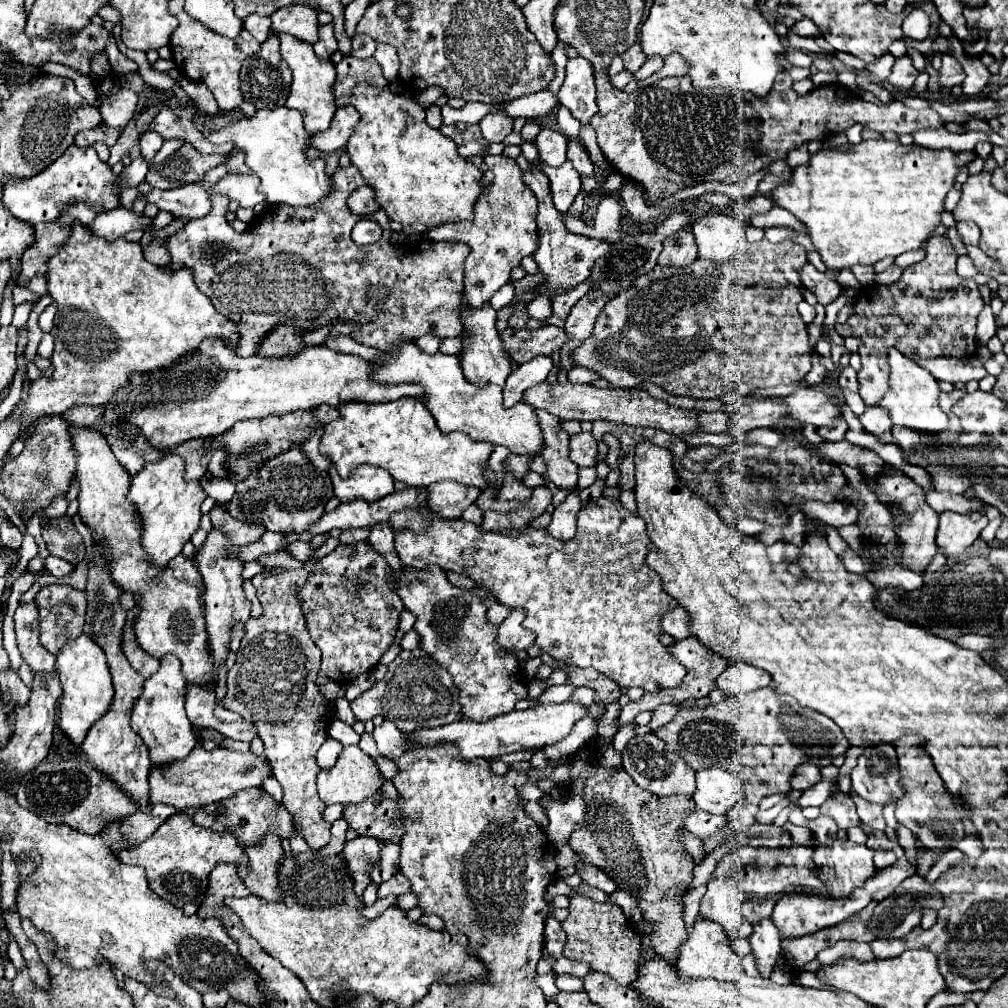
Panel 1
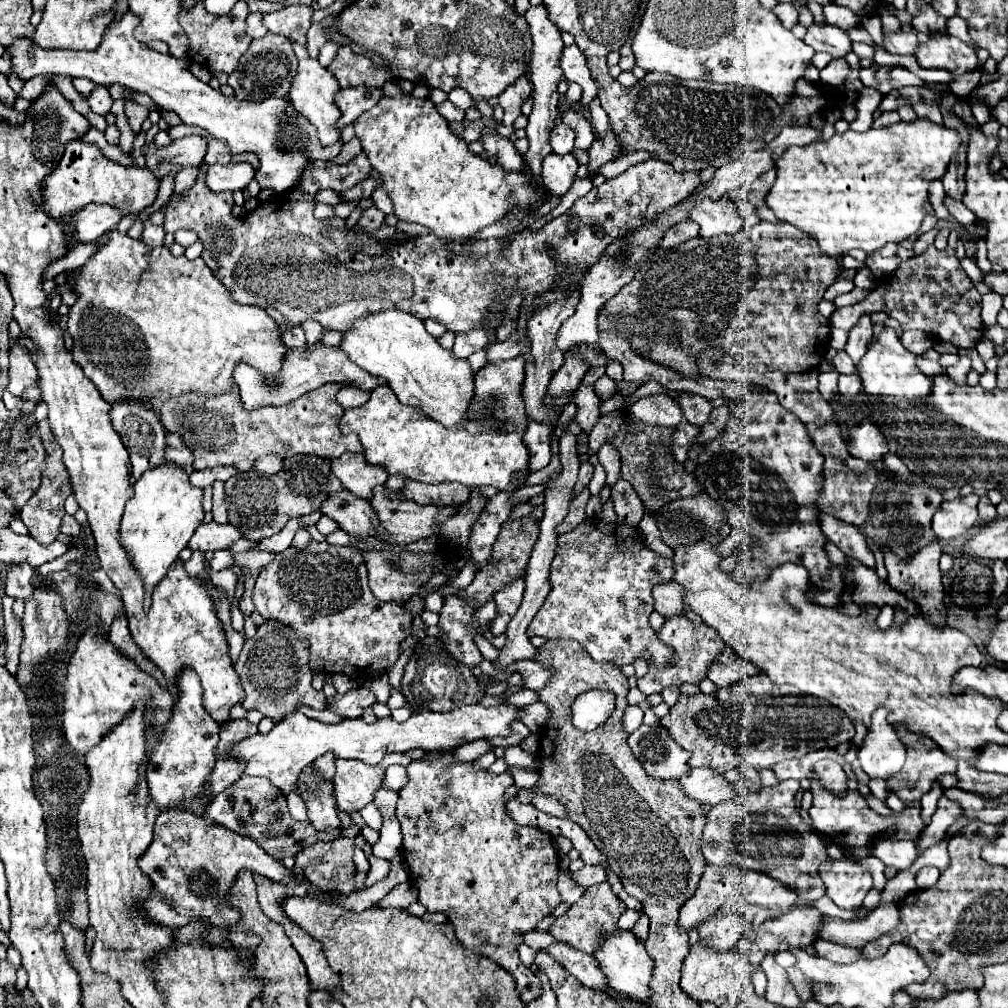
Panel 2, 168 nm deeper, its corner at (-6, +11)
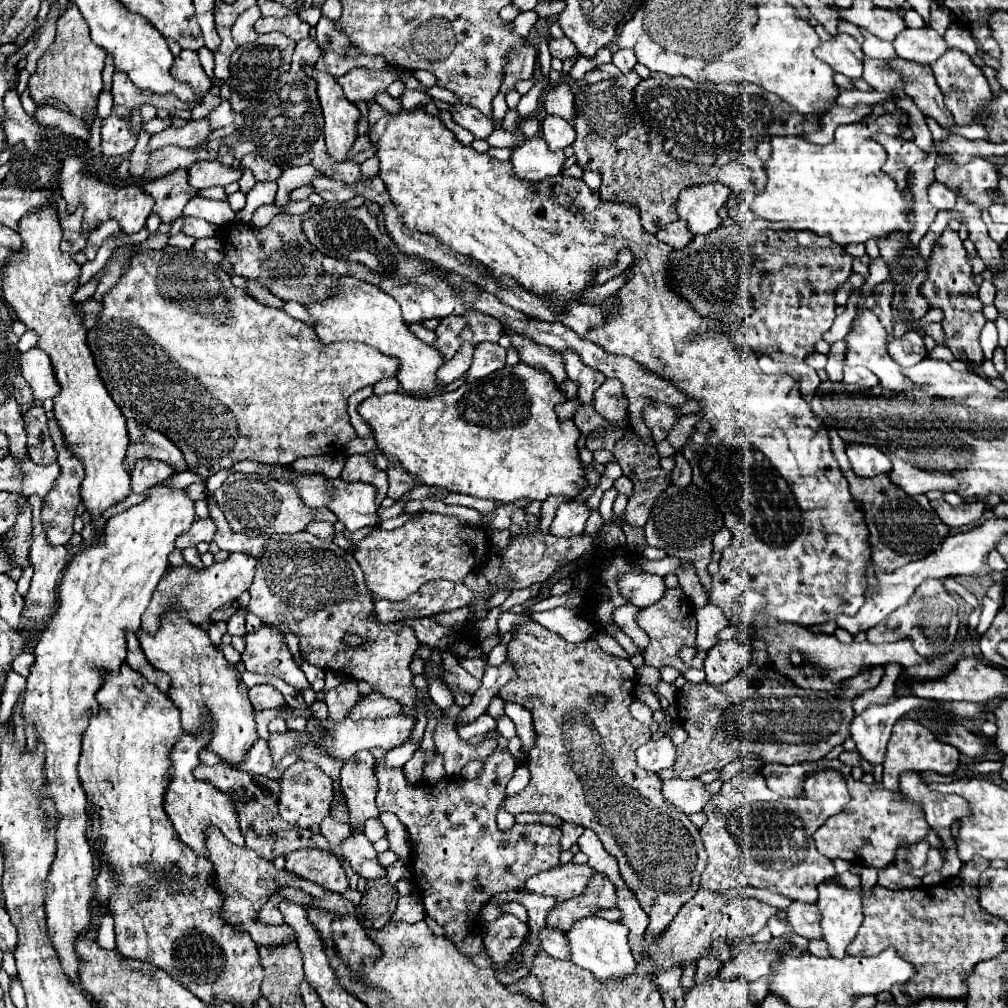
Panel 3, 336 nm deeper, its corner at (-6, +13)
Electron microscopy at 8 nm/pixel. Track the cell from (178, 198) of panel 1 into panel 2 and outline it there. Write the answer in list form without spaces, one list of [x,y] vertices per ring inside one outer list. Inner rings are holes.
[[[80,139],[68,141],[66,151],[58,167],[44,179],[42,183],[42,209],[52,219],[62,219],[78,209],[84,203],[108,203],[114,207],[122,207],[124,215],[138,213],[144,207],[150,207],[156,201],[160,181],[148,171],[138,167],[124,167],[112,163],[102,155],[102,151],[94,143],[86,143]]]

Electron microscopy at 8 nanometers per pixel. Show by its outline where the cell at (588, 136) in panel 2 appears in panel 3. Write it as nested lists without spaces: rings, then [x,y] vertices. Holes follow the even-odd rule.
[[[562,81],[562,83],[558,83],[546,91],[544,109],[546,109],[546,113],[560,115],[566,121],[574,119],[574,95],[572,95],[568,83]]]

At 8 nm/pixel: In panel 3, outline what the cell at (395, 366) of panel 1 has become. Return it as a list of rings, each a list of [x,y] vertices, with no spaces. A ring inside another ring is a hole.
[[[340,277],[334,293],[326,299],[326,303],[310,303],[308,313],[314,319],[312,329],[324,345],[338,341],[362,341],[366,345],[372,345],[380,353],[396,357],[400,361],[400,371],[396,379],[406,393],[420,397],[438,395],[440,383],[436,379],[436,371],[444,363],[442,355],[410,333],[408,325],[402,321],[400,305],[378,287],[358,281],[354,277]]]

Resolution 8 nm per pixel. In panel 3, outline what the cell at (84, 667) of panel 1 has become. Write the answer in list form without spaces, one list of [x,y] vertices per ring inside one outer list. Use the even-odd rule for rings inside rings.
[[[122,665],[118,673],[108,673],[96,699],[100,711],[90,717],[90,725],[84,731],[78,775],[90,805],[94,805],[94,813],[100,817],[102,851],[106,853],[106,861],[118,883],[118,889],[114,889],[114,895],[110,897],[116,951],[122,959],[152,963],[166,971],[174,981],[208,1005],[222,1005],[224,1001],[252,1005],[260,997],[264,977],[262,967],[258,965],[258,945],[254,945],[248,933],[236,931],[222,919],[220,913],[224,901],[222,893],[214,887],[212,863],[194,855],[178,841],[164,811],[164,795],[172,781],[170,751],[184,733],[178,709],[154,683],[130,669],[130,665]],[[172,871],[176,871],[182,881],[178,891],[170,887]]]

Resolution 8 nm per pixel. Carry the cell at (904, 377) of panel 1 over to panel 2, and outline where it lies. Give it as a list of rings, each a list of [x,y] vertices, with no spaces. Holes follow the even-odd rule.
[[[882,329],[878,341],[868,347],[866,355],[858,363],[858,373],[862,377],[864,393],[870,399],[908,399],[908,401],[922,401],[932,395],[932,379],[924,375],[916,365],[918,355],[908,351],[894,329]]]

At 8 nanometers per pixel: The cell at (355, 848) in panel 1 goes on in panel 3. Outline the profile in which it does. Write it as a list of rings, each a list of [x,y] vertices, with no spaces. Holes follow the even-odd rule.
[[[298,849],[288,853],[286,871],[334,893],[344,893],[348,889],[348,879],[340,861],[322,849]]]

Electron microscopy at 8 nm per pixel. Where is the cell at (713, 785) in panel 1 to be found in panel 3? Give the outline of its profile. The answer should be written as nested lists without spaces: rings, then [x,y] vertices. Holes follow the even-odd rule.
[[[668,779],[662,785],[662,795],[668,803],[686,815],[702,811],[710,801],[710,793],[698,779]]]

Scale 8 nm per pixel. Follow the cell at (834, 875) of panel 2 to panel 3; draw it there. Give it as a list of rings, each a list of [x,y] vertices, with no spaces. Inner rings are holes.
[[[834,881],[832,883],[822,883],[818,887],[818,909],[822,915],[822,939],[828,943],[828,951],[832,957],[846,957],[846,947],[850,945],[850,941],[856,937],[860,925],[862,925],[862,897],[858,897],[858,893],[850,893],[844,891],[842,887],[838,887]]]

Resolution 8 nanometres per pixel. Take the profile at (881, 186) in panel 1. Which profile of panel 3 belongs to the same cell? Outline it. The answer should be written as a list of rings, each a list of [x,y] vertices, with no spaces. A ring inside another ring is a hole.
[[[886,113],[878,119],[866,119],[858,123],[840,125],[836,129],[834,141],[828,145],[814,145],[806,141],[804,137],[778,137],[778,135],[772,137],[772,155],[764,163],[764,169],[768,173],[768,183],[764,191],[754,197],[752,205],[738,203],[736,223],[754,225],[756,233],[767,230],[769,223],[770,227],[776,231],[778,229],[784,229],[784,231],[808,229],[808,231],[814,231],[816,235],[828,235],[838,245],[866,243],[868,239],[888,237],[896,229],[902,229],[908,233],[914,227],[914,223],[906,221],[904,209],[912,207],[912,195],[910,193],[900,195],[894,179],[882,171],[884,149],[880,147],[880,143],[872,139],[874,133],[886,133],[896,137],[902,117],[904,113]]]

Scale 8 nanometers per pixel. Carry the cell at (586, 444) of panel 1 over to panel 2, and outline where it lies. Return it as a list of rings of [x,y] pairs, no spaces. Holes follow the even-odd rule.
[[[580,385],[576,391],[574,391],[574,401],[578,405],[578,413],[574,417],[574,421],[580,425],[580,429],[584,433],[590,433],[596,419],[600,417],[600,411],[598,411],[598,405],[600,405],[600,399],[596,397],[594,393],[594,387],[586,387],[586,385]]]

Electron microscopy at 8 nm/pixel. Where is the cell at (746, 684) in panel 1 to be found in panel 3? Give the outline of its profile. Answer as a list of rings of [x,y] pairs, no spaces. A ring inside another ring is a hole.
[[[738,639],[716,643],[704,661],[706,681],[722,685],[750,665],[750,647]]]

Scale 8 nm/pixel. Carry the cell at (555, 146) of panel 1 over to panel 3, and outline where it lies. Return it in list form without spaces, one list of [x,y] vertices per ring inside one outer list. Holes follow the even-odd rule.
[[[546,115],[546,119],[542,121],[542,139],[552,151],[566,149],[576,141],[576,131],[566,119],[556,115]]]

